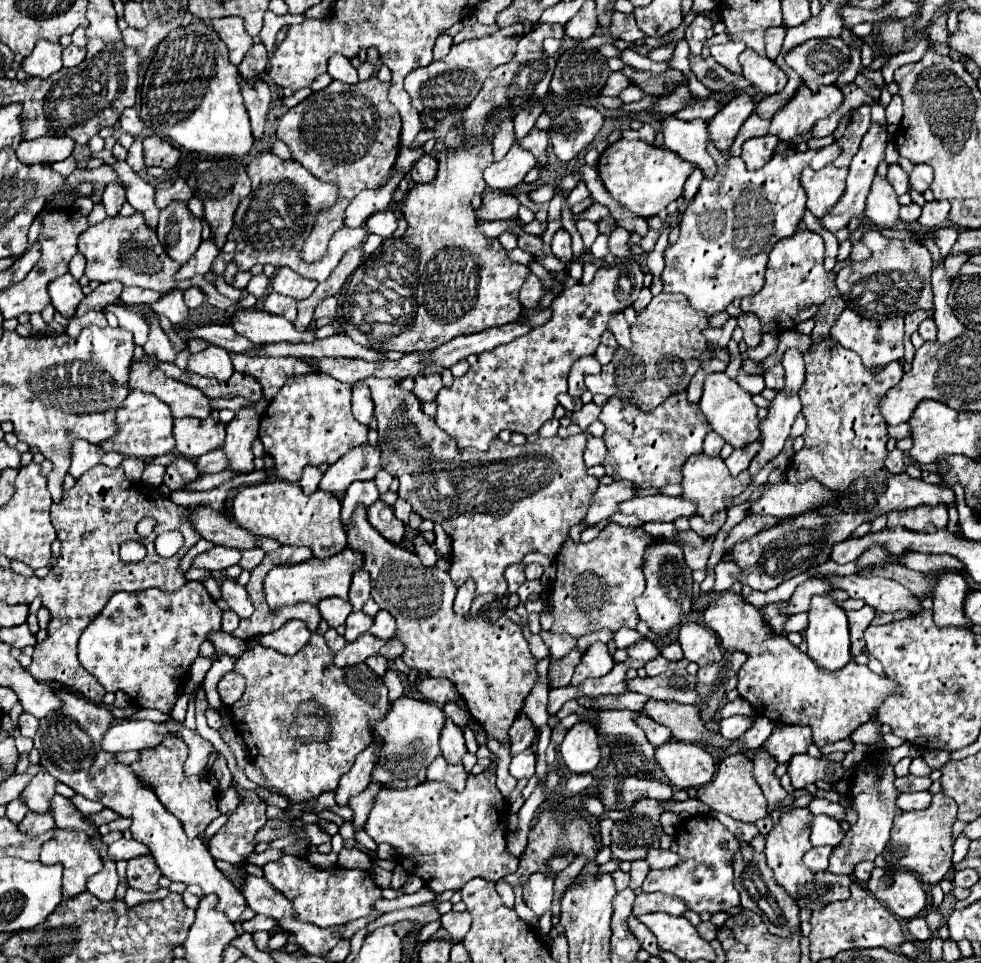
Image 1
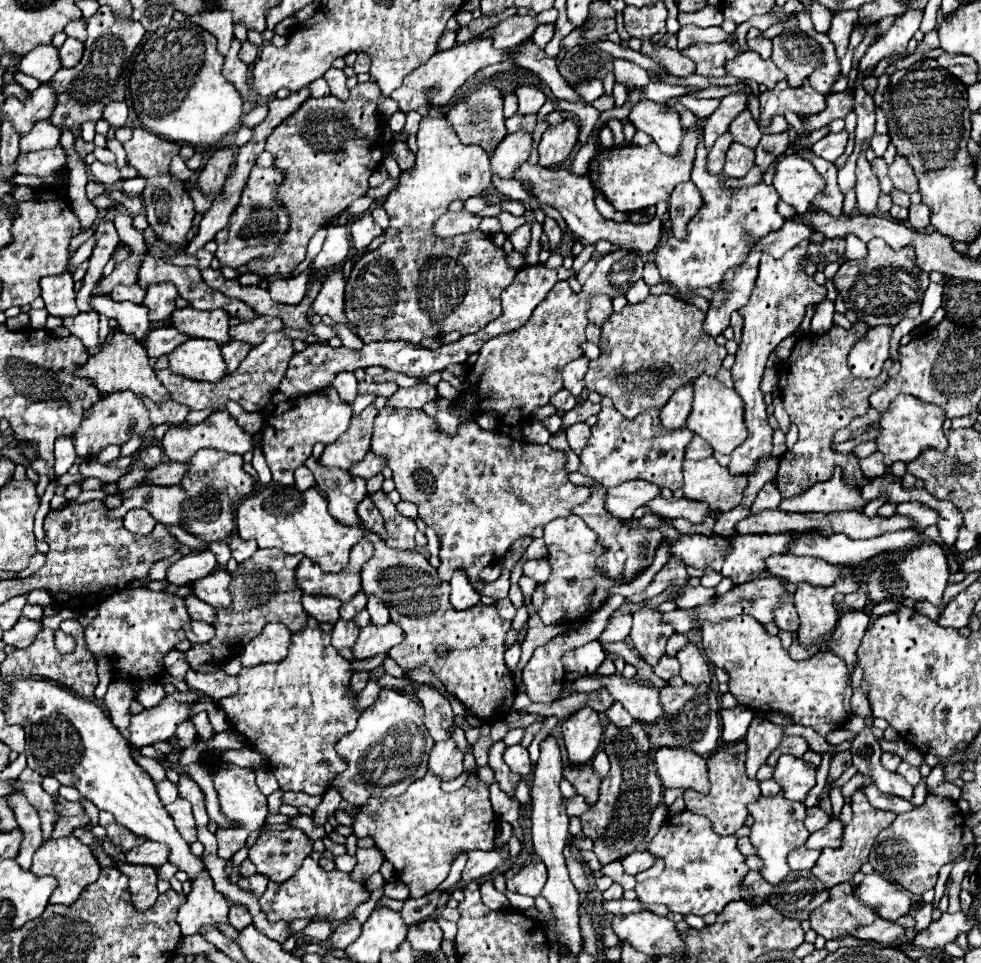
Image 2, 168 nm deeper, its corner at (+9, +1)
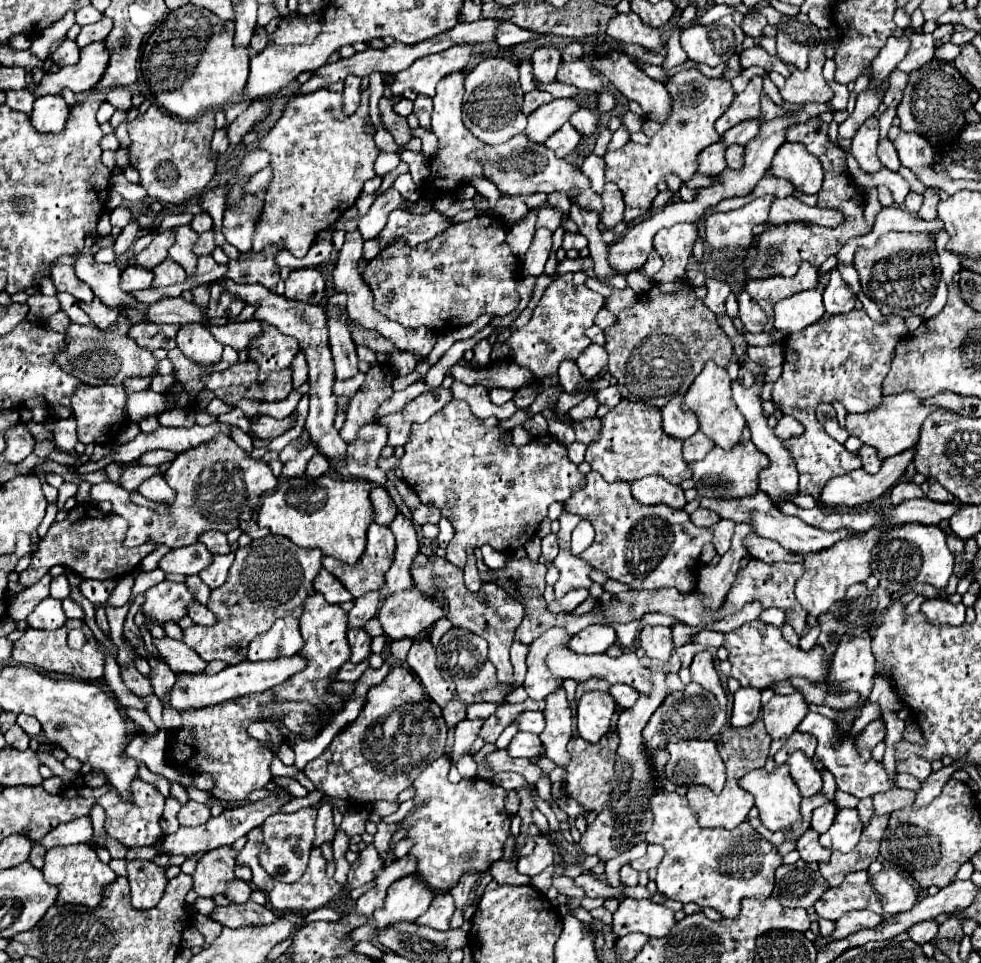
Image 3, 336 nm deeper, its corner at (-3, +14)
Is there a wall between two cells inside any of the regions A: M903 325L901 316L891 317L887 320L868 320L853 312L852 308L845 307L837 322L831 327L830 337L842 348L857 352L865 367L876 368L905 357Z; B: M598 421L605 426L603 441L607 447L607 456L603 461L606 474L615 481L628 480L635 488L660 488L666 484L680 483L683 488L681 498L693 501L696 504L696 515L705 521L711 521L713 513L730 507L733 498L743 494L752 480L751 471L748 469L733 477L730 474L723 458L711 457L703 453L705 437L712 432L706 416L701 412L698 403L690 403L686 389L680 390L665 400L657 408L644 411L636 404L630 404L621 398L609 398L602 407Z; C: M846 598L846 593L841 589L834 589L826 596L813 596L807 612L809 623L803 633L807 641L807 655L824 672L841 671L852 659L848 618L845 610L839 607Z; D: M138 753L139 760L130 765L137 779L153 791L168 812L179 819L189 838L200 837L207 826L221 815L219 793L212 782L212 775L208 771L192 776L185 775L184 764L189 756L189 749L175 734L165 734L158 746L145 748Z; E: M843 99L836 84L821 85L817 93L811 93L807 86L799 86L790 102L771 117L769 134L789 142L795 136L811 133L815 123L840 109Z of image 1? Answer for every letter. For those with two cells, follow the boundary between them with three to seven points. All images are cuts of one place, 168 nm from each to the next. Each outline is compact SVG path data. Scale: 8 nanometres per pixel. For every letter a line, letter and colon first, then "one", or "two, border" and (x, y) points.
A: one
B: two, border (702, 453), (691, 455), (682, 464), (680, 467), (680, 483)
C: one
D: one
E: one

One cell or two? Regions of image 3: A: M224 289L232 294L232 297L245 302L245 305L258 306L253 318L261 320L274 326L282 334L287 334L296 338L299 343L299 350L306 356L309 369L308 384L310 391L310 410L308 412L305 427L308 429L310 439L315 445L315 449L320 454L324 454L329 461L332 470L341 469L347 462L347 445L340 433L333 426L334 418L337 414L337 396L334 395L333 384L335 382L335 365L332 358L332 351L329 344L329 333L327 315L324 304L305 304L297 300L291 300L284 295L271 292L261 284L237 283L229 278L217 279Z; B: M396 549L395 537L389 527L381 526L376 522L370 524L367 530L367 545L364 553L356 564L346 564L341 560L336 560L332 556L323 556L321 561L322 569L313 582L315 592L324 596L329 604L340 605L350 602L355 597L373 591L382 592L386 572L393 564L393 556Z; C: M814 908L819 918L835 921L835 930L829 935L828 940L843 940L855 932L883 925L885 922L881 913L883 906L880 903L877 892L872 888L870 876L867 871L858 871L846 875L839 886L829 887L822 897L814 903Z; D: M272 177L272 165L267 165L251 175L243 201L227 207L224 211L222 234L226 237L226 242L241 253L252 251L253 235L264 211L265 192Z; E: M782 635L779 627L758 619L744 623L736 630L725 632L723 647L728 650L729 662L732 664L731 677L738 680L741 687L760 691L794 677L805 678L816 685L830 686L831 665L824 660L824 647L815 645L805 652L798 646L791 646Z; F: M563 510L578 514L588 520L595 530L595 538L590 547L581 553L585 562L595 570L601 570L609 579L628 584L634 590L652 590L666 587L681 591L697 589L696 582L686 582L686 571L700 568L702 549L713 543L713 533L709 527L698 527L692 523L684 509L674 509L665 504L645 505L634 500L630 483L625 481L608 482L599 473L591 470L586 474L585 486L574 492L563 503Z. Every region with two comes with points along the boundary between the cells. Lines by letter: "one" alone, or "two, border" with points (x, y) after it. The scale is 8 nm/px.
A: one
B: two, border (322, 569), (327, 570), (355, 596)
C: two, border (880, 913), (866, 908), (848, 910), (835, 921)
D: one
E: one
F: one

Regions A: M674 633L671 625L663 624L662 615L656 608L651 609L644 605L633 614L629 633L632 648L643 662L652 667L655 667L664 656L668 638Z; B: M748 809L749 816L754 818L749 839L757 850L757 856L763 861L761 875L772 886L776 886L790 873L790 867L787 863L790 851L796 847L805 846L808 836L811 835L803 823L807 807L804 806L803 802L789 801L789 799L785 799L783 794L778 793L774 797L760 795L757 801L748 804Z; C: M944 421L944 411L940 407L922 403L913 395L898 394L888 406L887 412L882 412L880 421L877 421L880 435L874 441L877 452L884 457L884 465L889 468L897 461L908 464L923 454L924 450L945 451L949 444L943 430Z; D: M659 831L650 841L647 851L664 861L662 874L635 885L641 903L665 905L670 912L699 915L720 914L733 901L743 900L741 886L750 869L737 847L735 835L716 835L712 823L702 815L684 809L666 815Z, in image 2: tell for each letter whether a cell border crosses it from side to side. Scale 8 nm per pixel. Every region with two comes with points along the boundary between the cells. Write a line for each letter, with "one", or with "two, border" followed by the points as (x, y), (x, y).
A: one
B: one
C: one
D: one

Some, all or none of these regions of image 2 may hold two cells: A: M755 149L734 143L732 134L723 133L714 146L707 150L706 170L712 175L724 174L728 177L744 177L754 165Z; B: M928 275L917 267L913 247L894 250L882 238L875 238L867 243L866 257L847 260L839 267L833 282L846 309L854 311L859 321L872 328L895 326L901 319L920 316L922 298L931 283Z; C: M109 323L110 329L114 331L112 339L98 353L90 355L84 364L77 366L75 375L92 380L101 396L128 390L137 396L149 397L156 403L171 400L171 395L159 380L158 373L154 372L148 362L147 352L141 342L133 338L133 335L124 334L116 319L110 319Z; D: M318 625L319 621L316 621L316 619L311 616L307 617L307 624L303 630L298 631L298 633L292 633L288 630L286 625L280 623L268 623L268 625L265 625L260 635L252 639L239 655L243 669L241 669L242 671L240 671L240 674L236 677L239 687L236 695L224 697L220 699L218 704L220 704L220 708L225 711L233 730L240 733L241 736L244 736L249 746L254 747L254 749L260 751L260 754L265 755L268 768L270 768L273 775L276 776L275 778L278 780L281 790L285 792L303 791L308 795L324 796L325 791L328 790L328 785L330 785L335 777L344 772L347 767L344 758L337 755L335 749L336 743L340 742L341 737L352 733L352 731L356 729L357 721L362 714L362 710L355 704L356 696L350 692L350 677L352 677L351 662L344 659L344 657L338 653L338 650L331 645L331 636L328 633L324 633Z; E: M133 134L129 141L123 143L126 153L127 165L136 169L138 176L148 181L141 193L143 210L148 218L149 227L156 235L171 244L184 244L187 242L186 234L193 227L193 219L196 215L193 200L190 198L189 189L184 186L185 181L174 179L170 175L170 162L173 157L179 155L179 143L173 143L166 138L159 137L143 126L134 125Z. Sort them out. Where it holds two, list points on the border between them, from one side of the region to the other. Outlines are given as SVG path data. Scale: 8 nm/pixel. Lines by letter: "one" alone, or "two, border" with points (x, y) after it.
A: two, border (732, 141), (725, 151), (722, 173)
B: one
C: one
D: two, border (293, 633), (283, 659), (242, 667)
E: one

